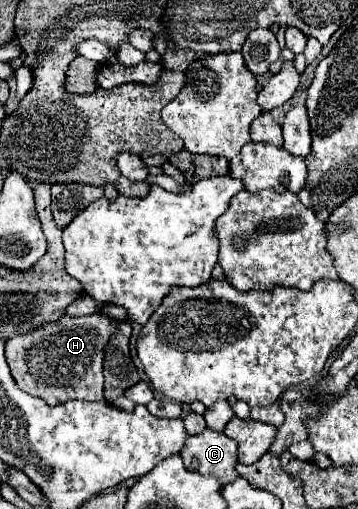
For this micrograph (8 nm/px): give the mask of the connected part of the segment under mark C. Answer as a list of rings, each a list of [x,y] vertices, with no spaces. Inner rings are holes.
[[[205,429],[203,433],[189,437],[181,457],[187,469],[217,477],[221,487],[239,477],[235,471],[237,445],[225,433]]]

